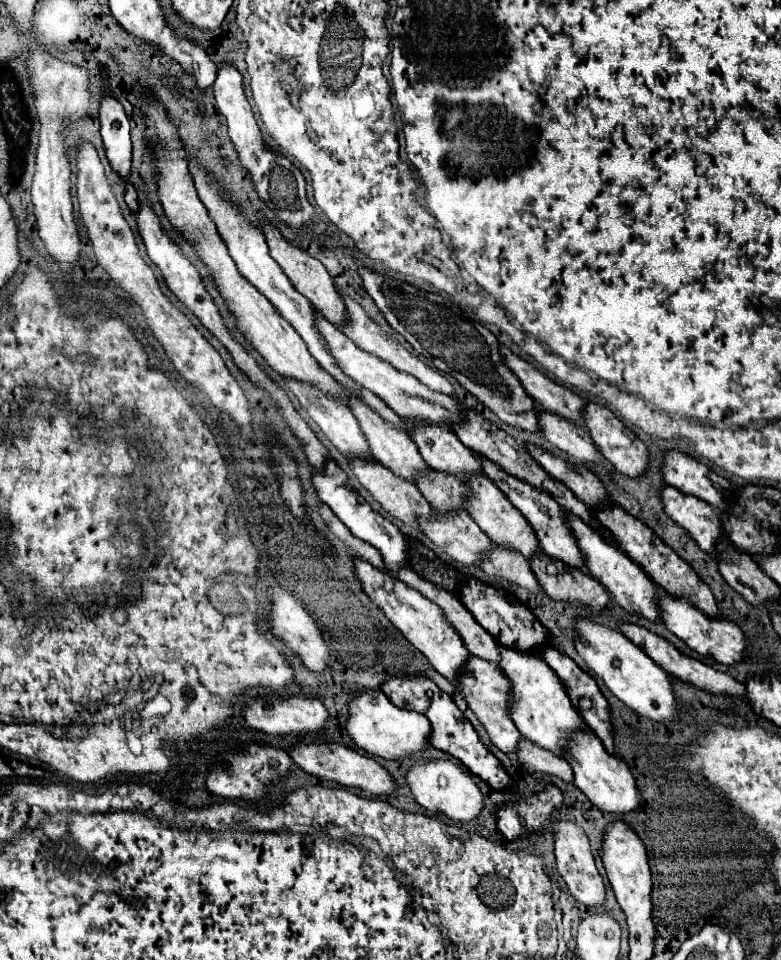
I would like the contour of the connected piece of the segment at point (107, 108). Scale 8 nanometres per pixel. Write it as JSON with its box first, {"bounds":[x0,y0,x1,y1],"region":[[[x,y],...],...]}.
{"bounds":[100,97,132,177],"region":[[[114,97],[102,99],[100,105],[100,133],[106,147],[106,155],[122,177],[130,173],[130,157],[132,157],[132,143],[130,143],[130,121],[122,109],[122,105]]]}

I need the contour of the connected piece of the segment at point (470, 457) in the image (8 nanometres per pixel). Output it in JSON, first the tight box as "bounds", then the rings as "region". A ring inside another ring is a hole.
{"bounds":[410,427,484,477],"region":[[[412,427],[410,437],[434,471],[456,477],[484,475],[482,457],[464,447],[452,431],[444,431],[442,427]]]}

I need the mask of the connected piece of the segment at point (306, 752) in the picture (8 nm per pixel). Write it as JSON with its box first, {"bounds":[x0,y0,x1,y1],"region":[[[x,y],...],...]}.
{"bounds":[290,743,396,795],"region":[[[336,743],[296,745],[290,749],[290,757],[300,769],[304,769],[306,773],[310,773],[318,779],[324,779],[324,781],[334,781],[344,787],[358,787],[370,795],[390,795],[396,791],[394,777],[380,763],[376,763],[374,759],[370,759],[354,749],[348,749],[348,747],[342,747]]]}

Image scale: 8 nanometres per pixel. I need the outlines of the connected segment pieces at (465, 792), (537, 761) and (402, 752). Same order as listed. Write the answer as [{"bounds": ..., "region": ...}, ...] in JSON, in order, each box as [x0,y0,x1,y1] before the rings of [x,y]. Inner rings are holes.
[{"bounds":[406,761,484,823],"region":[[[418,761],[408,773],[406,783],[416,797],[416,801],[432,815],[444,815],[458,823],[470,823],[478,819],[484,809],[484,793],[472,781],[470,775],[462,773],[462,769],[452,761]]]},{"bounds":[518,739,574,783],"region":[[[528,739],[520,741],[520,751],[518,751],[520,761],[526,765],[530,773],[536,773],[538,777],[554,775],[566,783],[574,783],[572,767],[566,759],[560,759],[552,755],[550,751],[544,751],[542,747],[536,747],[534,743],[528,743]]]},{"bounds":[348,691,430,761],"region":[[[364,691],[350,703],[348,733],[354,739],[354,743],[366,753],[378,755],[382,759],[402,761],[428,749],[430,721],[416,711],[398,709],[382,691]]]}]

